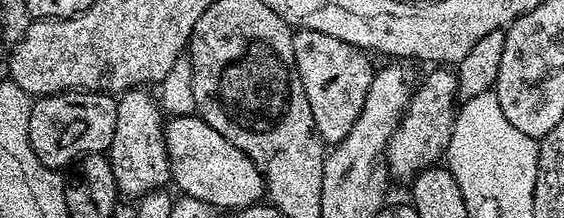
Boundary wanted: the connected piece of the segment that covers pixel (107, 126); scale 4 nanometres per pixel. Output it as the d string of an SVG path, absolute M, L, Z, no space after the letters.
M61 91L57 95L40 96L29 118L31 149L35 149L35 157L39 157L43 165L68 168L82 155L108 152L111 137L115 137L116 120L117 99L103 91Z

